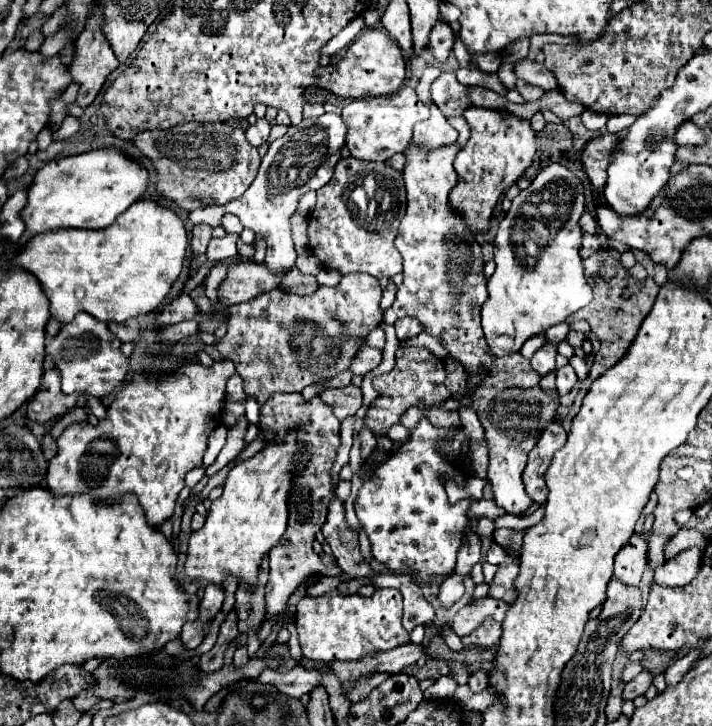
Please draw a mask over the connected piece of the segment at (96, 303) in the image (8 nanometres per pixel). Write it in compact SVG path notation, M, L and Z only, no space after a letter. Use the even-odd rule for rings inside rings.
M137 201L129 211L123 211L113 225L105 227L105 231L53 231L31 237L13 257L13 265L37 277L49 299L51 319L57 319L61 325L69 323L79 311L105 323L123 323L131 317L151 313L163 303L181 273L187 247L189 239L183 221L171 209L159 207L153 201Z

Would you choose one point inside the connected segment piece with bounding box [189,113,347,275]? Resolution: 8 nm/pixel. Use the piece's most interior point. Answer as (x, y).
(304, 158)

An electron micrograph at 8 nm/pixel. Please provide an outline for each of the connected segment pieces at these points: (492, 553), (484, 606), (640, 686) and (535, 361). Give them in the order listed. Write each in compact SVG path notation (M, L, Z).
M493 543L487 551L487 562L493 563L493 565L499 565L499 563L505 563L505 559L509 559L509 555L505 555L503 547L499 547L497 543Z
M489 597L477 599L477 601L465 605L465 607L453 617L453 621L449 623L449 629L451 629L455 635L465 637L465 635L469 635L483 619L487 619L489 615L493 615L493 619L497 619L497 621L501 623L507 609L509 609L509 605L507 605L507 603L501 603L501 601L497 601L497 599L489 599Z
M641 671L633 681L629 681L627 685L625 685L625 689L623 689L623 701L627 701L627 699L635 699L635 697L639 697L639 695L645 695L645 691L649 689L649 685L651 685L651 673L649 671Z
M543 345L543 347L533 355L531 365L533 365L533 369L535 369L541 377L545 377L545 375L549 375L549 373L555 371L555 357L557 357L557 347L553 347L553 345Z

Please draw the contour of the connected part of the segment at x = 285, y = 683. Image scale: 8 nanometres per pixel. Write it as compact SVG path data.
M293 667L289 673L277 673L273 669L265 669L255 683L261 685L273 685L279 693L289 695L289 697L301 697L305 693L311 693L315 687L321 685L321 673L315 669L303 669L303 667Z

